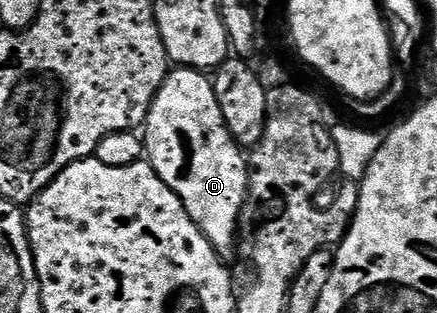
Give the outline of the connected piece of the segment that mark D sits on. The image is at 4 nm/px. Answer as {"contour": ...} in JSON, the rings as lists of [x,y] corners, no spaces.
{"contour":[[[175,67],[168,72],[153,99],[145,122],[145,157],[157,171],[159,178],[176,193],[193,223],[211,241],[219,256],[230,258],[231,248],[239,241],[239,219],[243,216],[243,204],[247,202],[249,161],[244,150],[233,139],[233,135],[217,103],[215,82],[202,69]]]}

